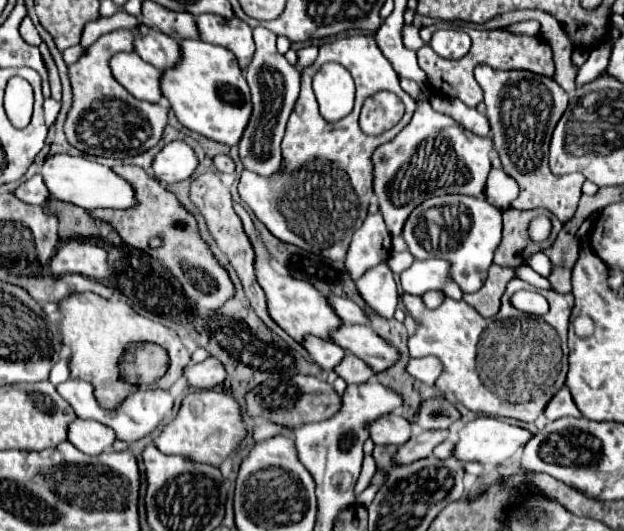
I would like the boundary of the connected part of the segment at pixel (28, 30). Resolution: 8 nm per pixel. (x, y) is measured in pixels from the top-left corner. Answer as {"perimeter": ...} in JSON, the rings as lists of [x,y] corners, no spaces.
{"perimeter":[[[24,17],[24,21],[20,23],[20,35],[22,35],[22,39],[26,39],[30,45],[36,45],[36,47],[38,47],[38,45],[42,43],[36,27],[32,25],[32,21],[30,21],[28,17]]]}

